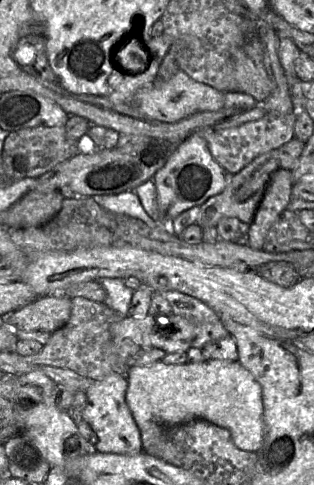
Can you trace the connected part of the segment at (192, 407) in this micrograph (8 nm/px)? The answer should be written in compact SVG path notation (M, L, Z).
M207 360L166 365L156 361L130 368L126 379L126 402L140 431L144 453L159 458L164 431L198 419L227 429L241 450L261 449L264 442L262 388L239 362Z

